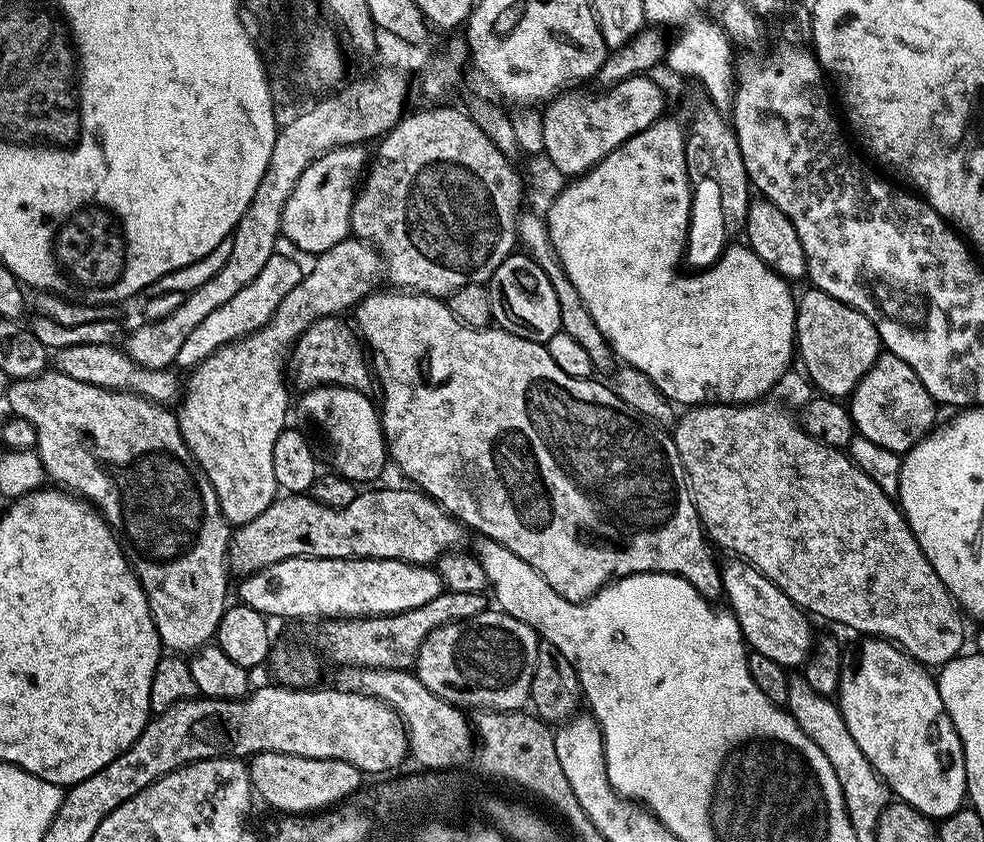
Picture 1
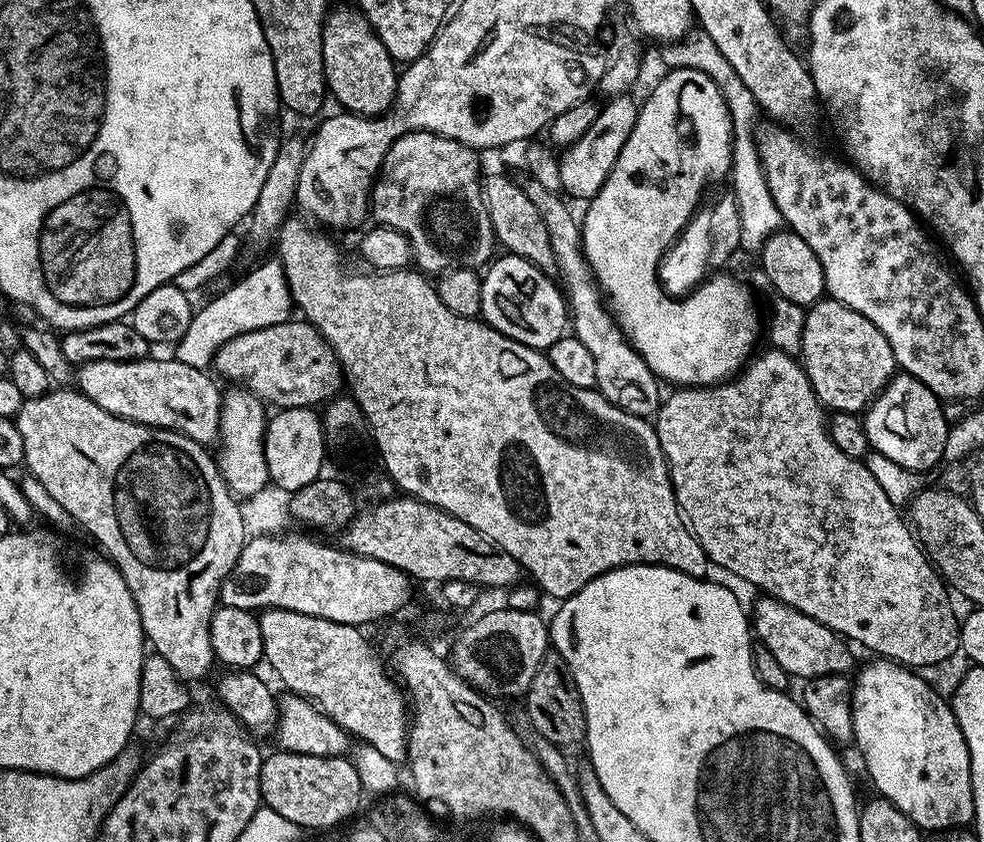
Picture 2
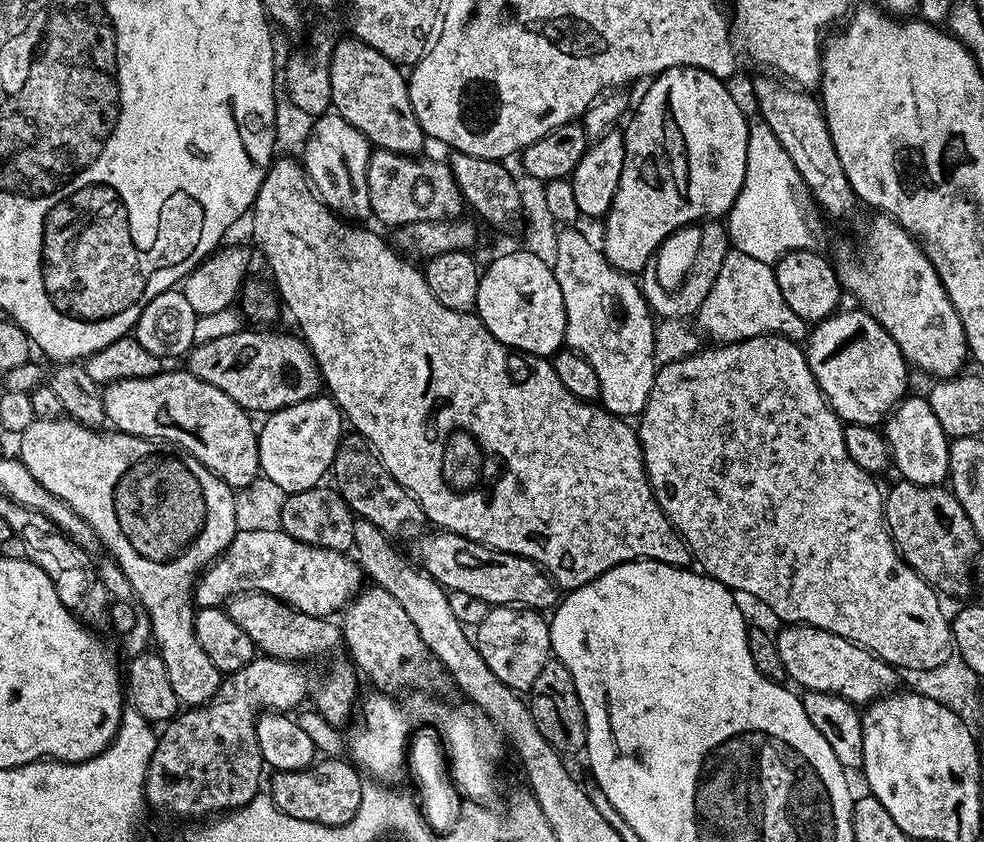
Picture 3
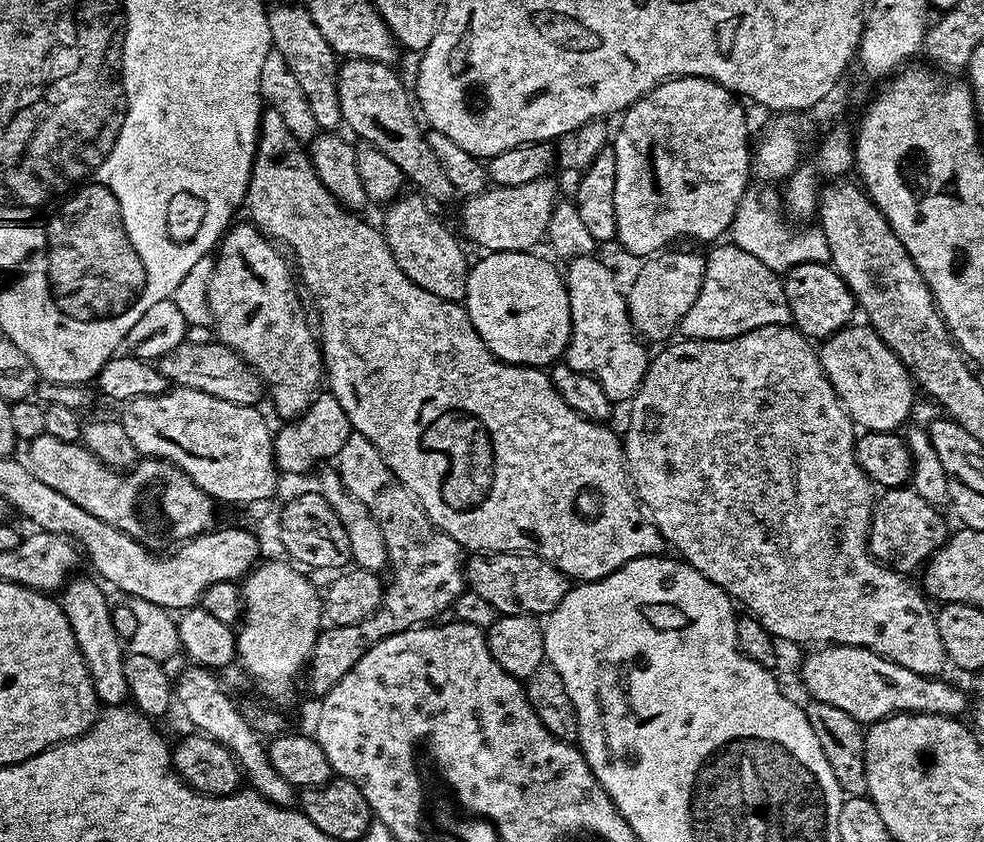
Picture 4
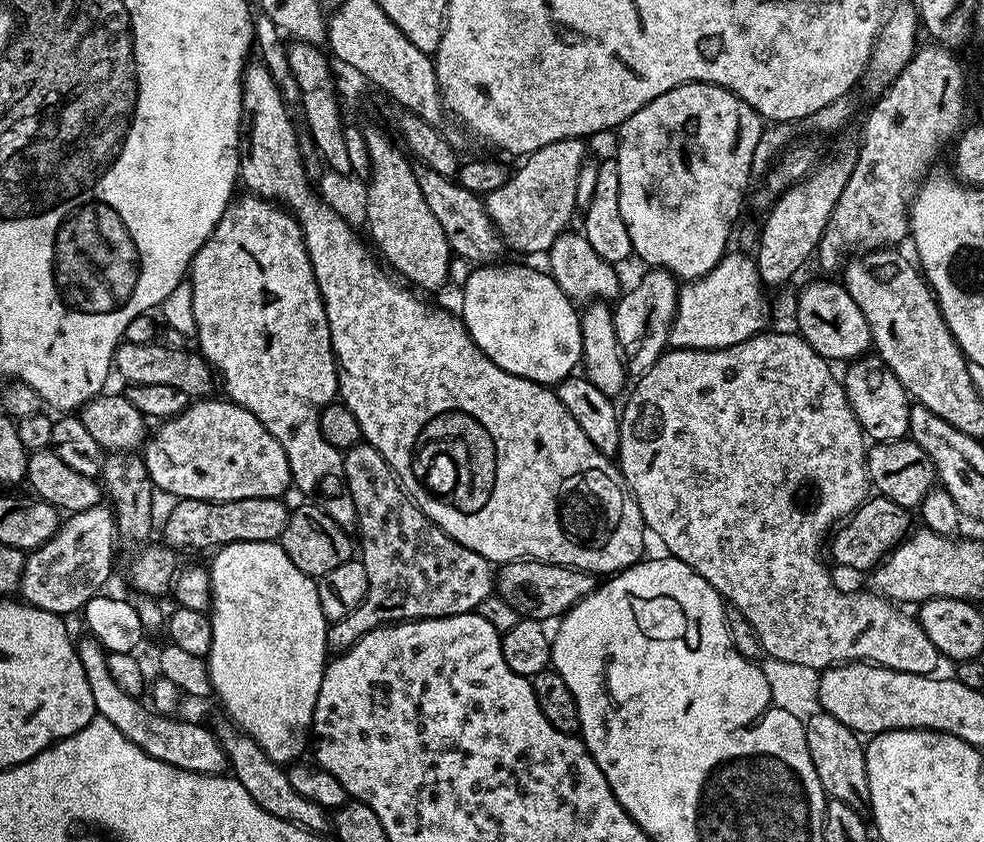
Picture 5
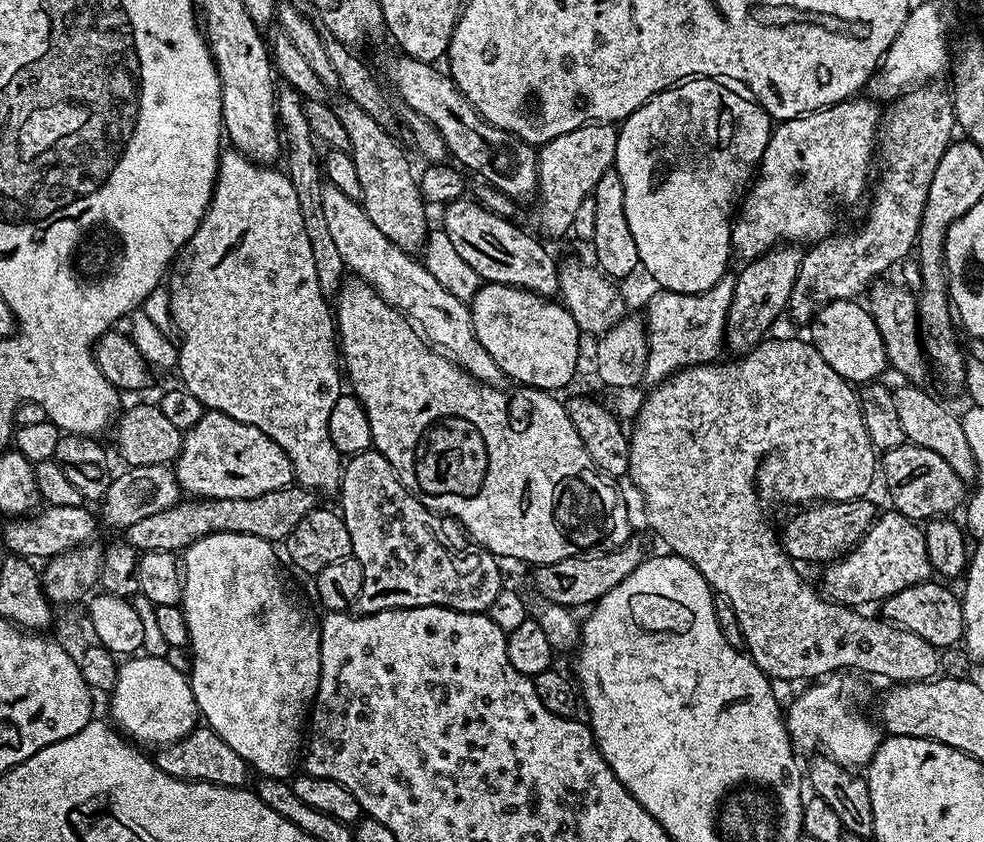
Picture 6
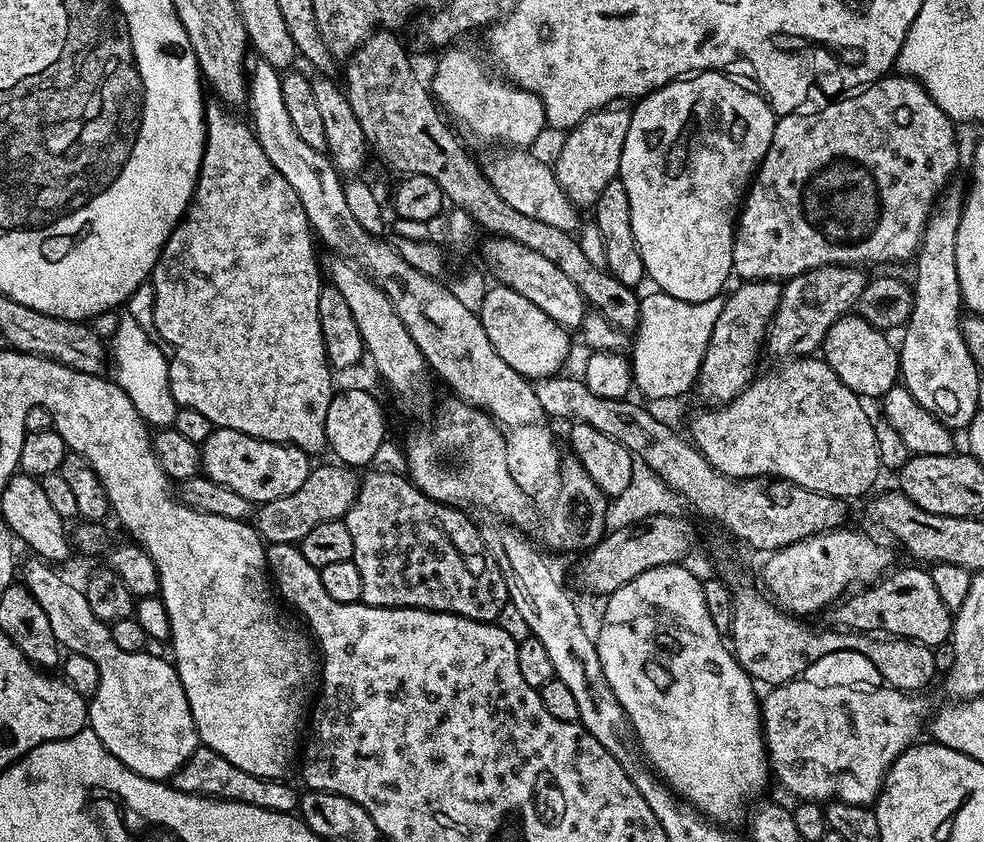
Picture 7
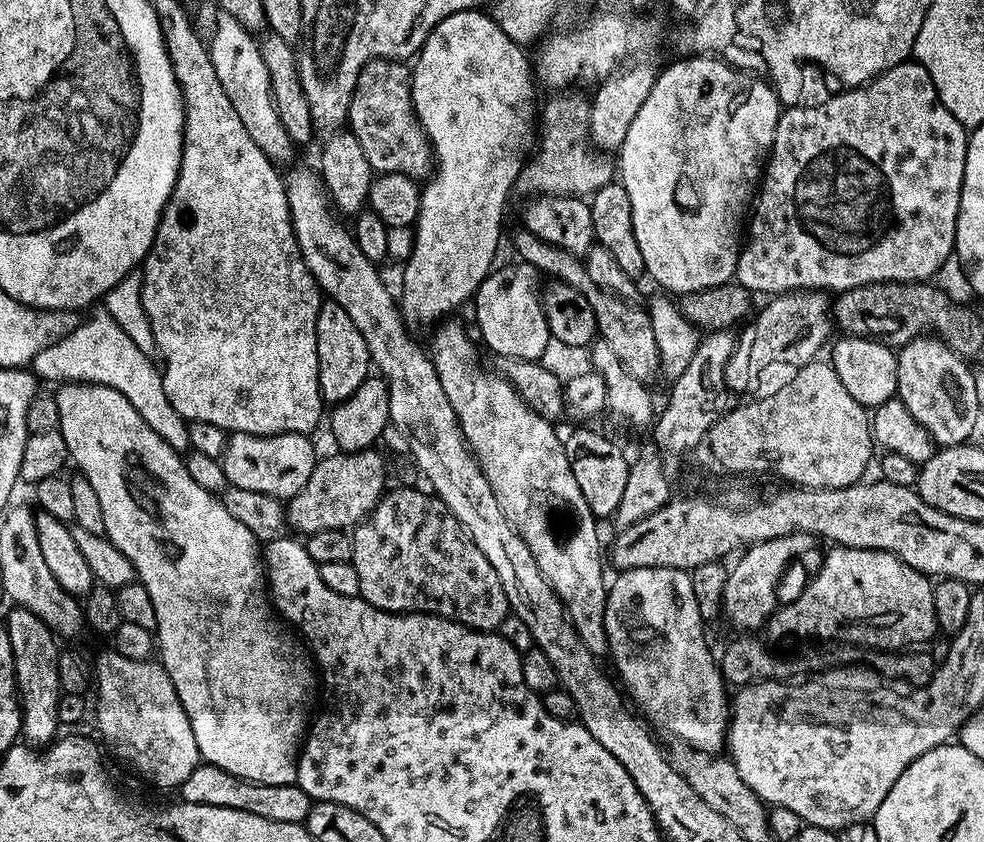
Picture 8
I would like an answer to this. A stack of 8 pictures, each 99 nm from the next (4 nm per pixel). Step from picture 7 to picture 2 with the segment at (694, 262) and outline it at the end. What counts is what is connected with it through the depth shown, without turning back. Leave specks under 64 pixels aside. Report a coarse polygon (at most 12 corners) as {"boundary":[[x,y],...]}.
{"boundary":[[674,68],[582,215],[616,324],[661,381],[722,384],[762,336],[753,289],[669,296],[660,260],[732,119]]}

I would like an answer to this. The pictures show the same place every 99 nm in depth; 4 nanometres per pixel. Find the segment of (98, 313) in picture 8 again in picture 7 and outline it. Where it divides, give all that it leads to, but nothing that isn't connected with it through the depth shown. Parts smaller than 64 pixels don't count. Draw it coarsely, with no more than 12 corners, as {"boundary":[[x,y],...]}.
{"boundary":[[130,313],[110,340],[114,378],[154,428],[178,405],[169,359]]}

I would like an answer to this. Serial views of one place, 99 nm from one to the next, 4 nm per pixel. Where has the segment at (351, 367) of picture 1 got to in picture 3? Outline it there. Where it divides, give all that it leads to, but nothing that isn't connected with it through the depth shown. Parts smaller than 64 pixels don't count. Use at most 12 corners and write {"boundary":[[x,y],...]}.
{"boundary":[[241,330],[186,356],[245,412],[321,395],[299,335]]}

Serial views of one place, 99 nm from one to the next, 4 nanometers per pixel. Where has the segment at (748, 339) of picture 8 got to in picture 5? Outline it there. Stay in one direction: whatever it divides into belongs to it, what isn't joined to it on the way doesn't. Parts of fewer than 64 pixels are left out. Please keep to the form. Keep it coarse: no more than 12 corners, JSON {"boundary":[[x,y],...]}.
{"boundary":[[921,43],[864,120],[814,253],[832,274],[900,246],[961,131],[964,68]]}

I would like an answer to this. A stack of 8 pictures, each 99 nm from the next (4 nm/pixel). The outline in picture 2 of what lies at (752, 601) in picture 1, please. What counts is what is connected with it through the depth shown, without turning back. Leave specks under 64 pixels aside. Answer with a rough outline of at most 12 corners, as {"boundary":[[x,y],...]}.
{"boundary":[[781,600],[751,609],[755,639],[789,677],[848,674],[849,645]]}

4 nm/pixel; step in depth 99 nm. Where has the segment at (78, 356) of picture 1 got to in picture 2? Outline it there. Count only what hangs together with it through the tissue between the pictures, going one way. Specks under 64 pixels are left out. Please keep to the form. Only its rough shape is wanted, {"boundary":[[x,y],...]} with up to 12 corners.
{"boundary":[[175,358],[86,362],[75,387],[110,414],[215,445],[222,403]]}

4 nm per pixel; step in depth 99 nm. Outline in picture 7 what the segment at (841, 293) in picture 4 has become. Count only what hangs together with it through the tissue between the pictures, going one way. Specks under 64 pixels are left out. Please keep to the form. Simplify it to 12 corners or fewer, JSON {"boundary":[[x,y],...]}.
{"boundary":[[859,314],[826,334],[822,359],[861,398],[898,384],[898,352]]}

